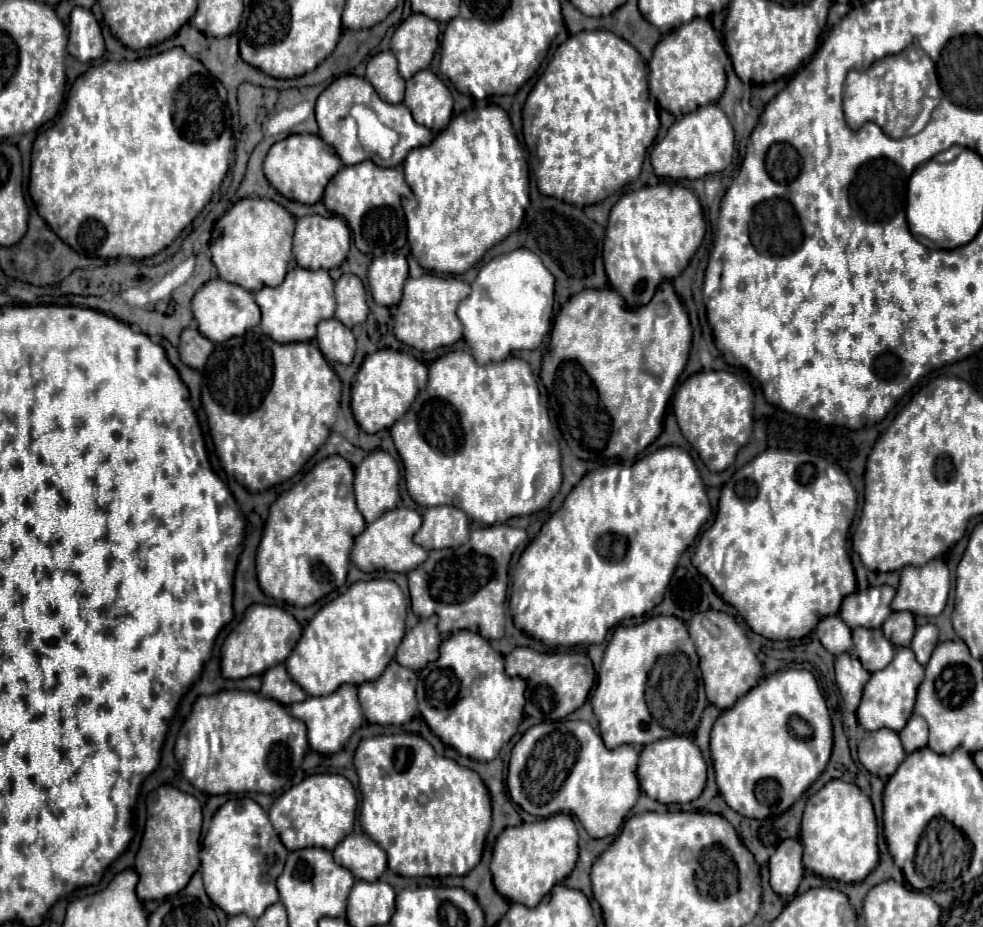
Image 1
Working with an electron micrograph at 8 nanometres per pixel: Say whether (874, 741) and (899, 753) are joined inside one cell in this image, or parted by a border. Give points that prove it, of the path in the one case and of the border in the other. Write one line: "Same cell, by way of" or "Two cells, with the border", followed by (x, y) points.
Same cell, by way of (888, 747)

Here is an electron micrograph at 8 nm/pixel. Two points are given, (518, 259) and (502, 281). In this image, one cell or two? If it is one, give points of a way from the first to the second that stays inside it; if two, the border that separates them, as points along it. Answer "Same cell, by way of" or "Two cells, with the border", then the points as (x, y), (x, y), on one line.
Same cell, by way of (516, 274)

